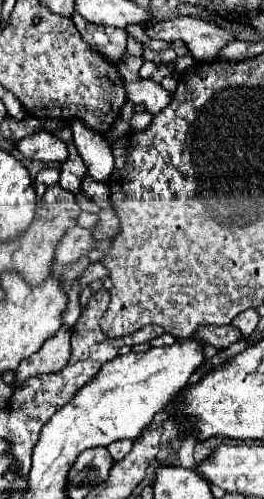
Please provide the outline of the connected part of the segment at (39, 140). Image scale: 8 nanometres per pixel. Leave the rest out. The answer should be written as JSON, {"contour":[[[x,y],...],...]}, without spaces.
{"contour":[[[38,130],[38,132],[24,136],[22,140],[18,140],[16,148],[30,160],[64,162],[68,158],[66,142],[46,130]]]}

